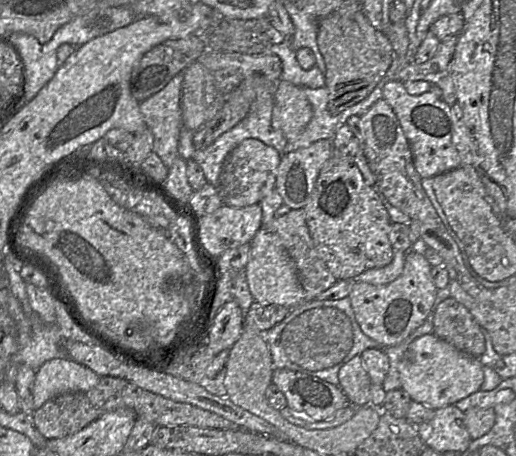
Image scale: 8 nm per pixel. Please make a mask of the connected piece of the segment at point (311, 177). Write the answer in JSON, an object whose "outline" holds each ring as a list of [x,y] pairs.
{"outline":[[[322,139],[307,148],[282,154],[275,190],[291,210],[303,209],[311,196],[321,168],[332,155],[332,142]]]}

